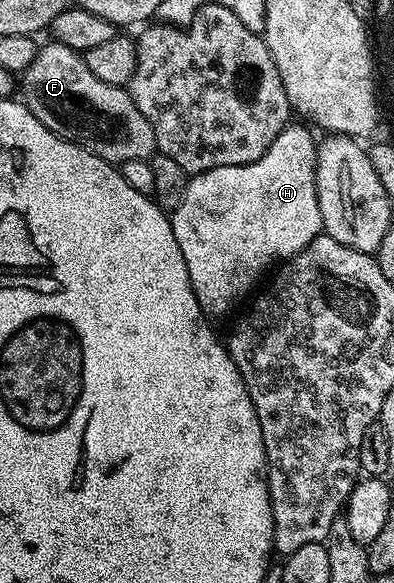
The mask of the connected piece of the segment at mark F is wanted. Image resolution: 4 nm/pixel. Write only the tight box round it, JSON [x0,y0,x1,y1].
[20,42,158,166]

